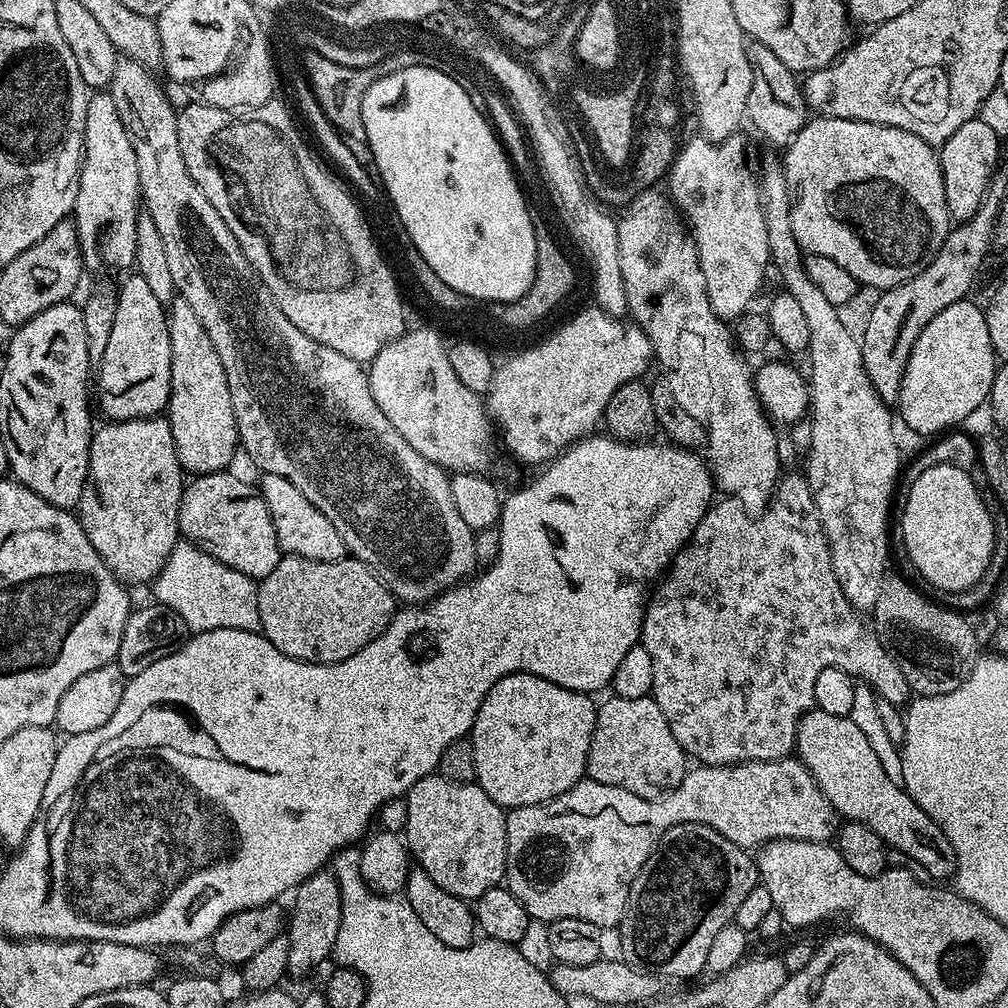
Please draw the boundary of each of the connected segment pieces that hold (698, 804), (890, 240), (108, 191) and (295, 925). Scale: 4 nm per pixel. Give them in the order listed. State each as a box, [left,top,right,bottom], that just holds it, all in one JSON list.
[[506,758,838,930],[782,115,950,290],[74,91,141,273],[288,872,341,976]]

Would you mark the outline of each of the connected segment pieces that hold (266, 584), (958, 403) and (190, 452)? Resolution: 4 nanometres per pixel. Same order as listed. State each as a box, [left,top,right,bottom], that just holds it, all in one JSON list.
[[256,555,398,664],[898,298,998,434],[166,298,240,477]]

